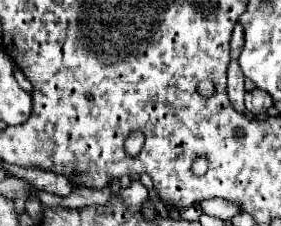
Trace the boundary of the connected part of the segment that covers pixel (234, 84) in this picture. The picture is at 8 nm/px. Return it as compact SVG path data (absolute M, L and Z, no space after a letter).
M231 63L229 65L229 79L227 79L227 95L229 95L229 101L231 105L239 111L239 113L245 113L245 103L243 103L243 95L245 95L245 89L243 89L243 73L239 69L239 63Z

